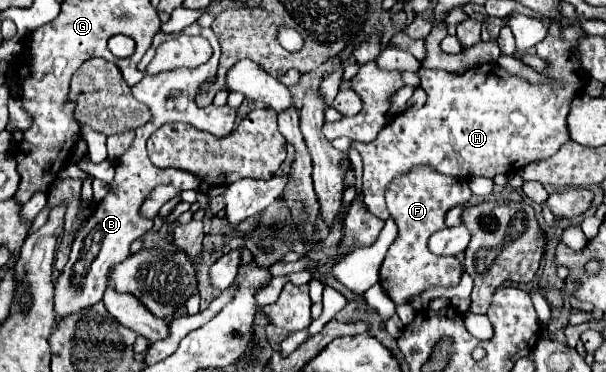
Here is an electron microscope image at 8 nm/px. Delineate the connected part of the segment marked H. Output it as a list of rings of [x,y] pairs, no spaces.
[[[566,26],[560,36],[548,34],[538,44],[538,56],[546,62],[542,74],[552,78],[550,82],[528,82],[498,64],[482,64],[470,68],[462,76],[422,68],[418,76],[422,80],[420,86],[428,94],[426,106],[398,114],[372,142],[352,142],[350,146],[362,156],[362,192],[366,208],[374,216],[386,220],[390,216],[382,198],[386,182],[420,162],[452,178],[494,178],[496,174],[510,174],[530,162],[548,158],[550,148],[566,144],[570,140],[566,136],[568,80],[588,78],[578,50],[578,42],[584,36],[586,32],[580,26]]]

